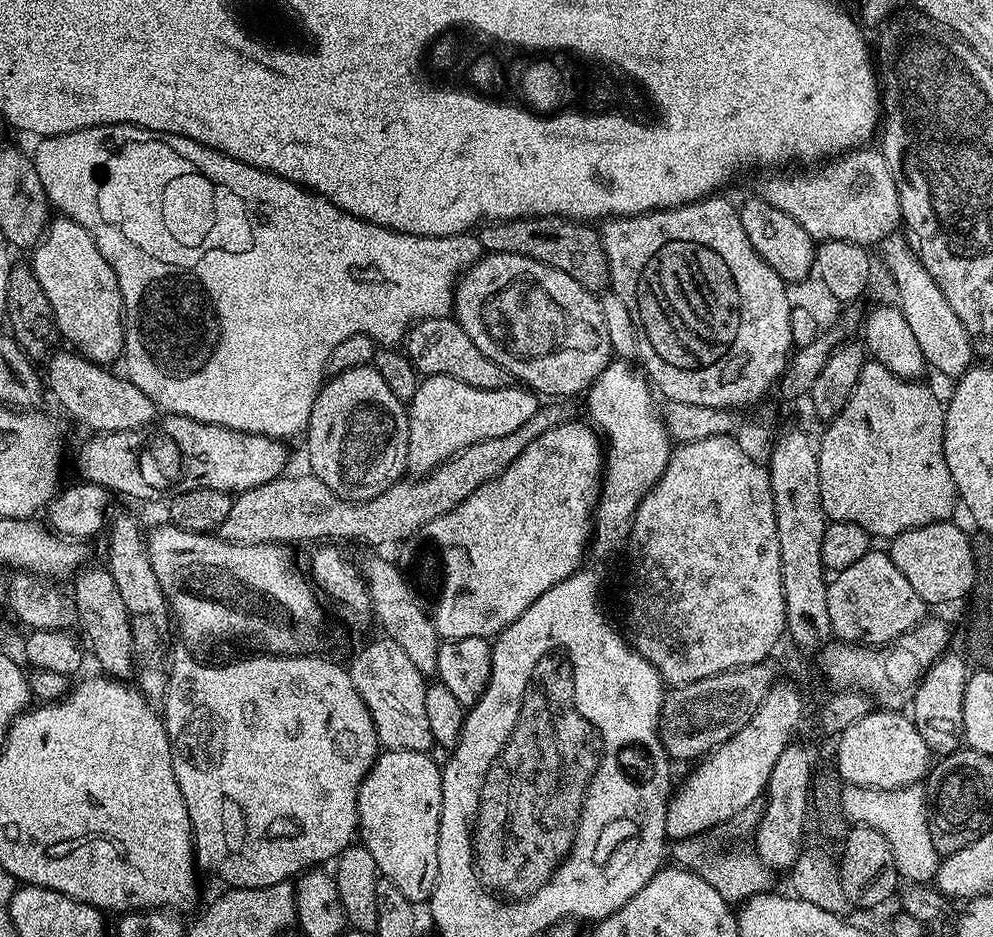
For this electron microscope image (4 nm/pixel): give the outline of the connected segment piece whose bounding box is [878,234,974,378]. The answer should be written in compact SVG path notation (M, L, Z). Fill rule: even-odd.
M893 234L884 237L878 245L880 256L896 283L896 300L901 314L910 325L910 331L918 341L922 350L922 358L929 369L941 372L944 376L959 378L973 367L972 347L974 341L968 335L968 331L954 310L950 310L950 302L946 302L946 296L938 290L934 278L922 266L922 262L916 257L915 250L908 245L903 235Z

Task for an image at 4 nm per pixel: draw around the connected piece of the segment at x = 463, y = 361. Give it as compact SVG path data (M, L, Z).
M448 316L419 320L417 324L408 329L408 334L402 341L402 348L408 361L424 378L449 376L458 378L458 382L466 382L466 386L474 386L482 390L505 387L510 380L508 371L498 366L498 362L486 358L486 354L482 354L482 350L474 346L470 334L466 334L466 330L462 330L462 326Z

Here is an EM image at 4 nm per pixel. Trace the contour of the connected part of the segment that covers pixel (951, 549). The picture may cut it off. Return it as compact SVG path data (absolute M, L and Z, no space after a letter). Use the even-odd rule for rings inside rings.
M941 522L938 524L927 524L914 530L906 530L902 534L891 537L890 555L894 566L902 570L906 582L914 586L918 598L922 598L925 605L948 604L951 600L960 600L964 595L971 593L976 586L976 561L977 553L972 553L972 544L968 536L956 525L956 522Z

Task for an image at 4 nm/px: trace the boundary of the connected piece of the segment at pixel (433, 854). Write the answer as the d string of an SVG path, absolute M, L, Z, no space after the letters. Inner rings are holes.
M381 751L358 790L356 822L359 843L363 844L366 850L370 850L381 877L394 882L394 886L398 886L398 890L406 894L408 901L417 906L423 905L423 900L424 903L431 901L432 891L438 878L438 838L444 773L441 765L439 763L436 765L430 757L428 752Z

